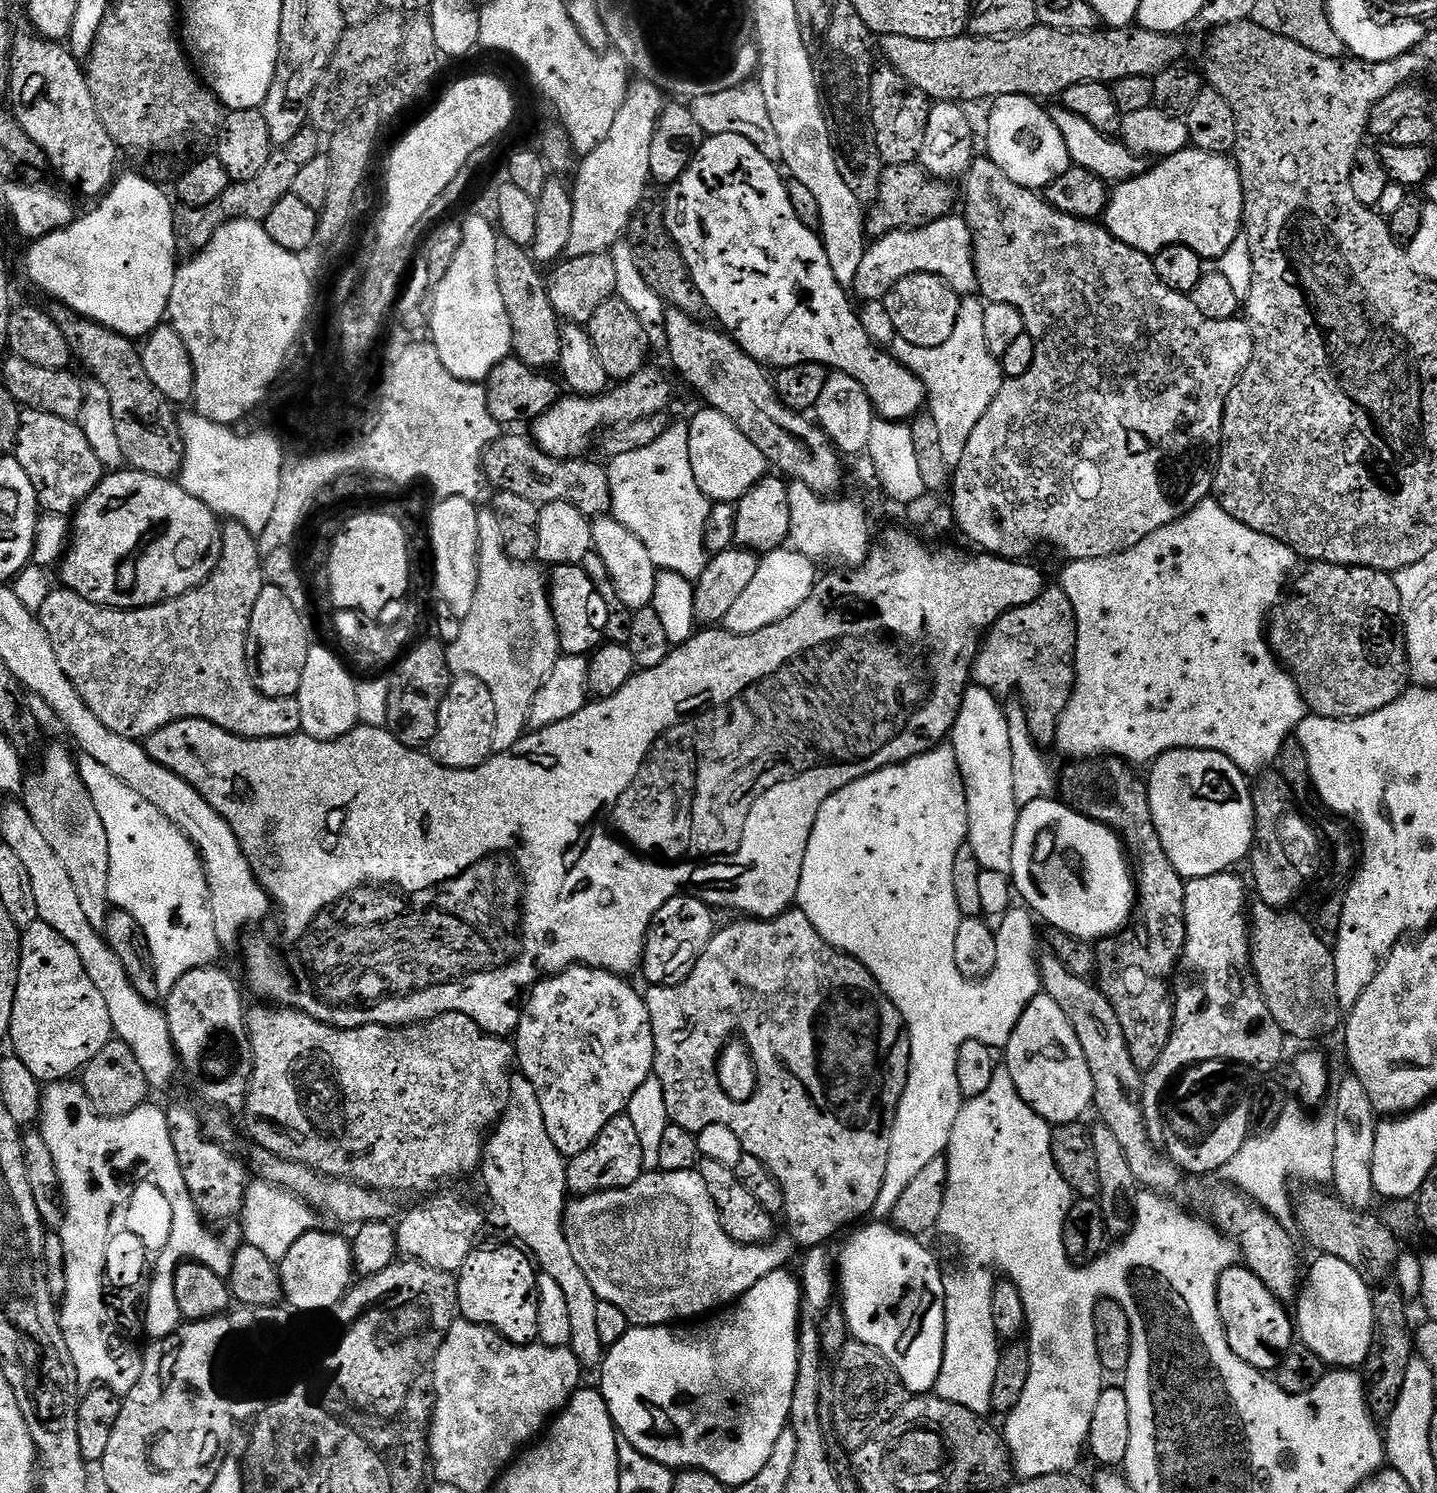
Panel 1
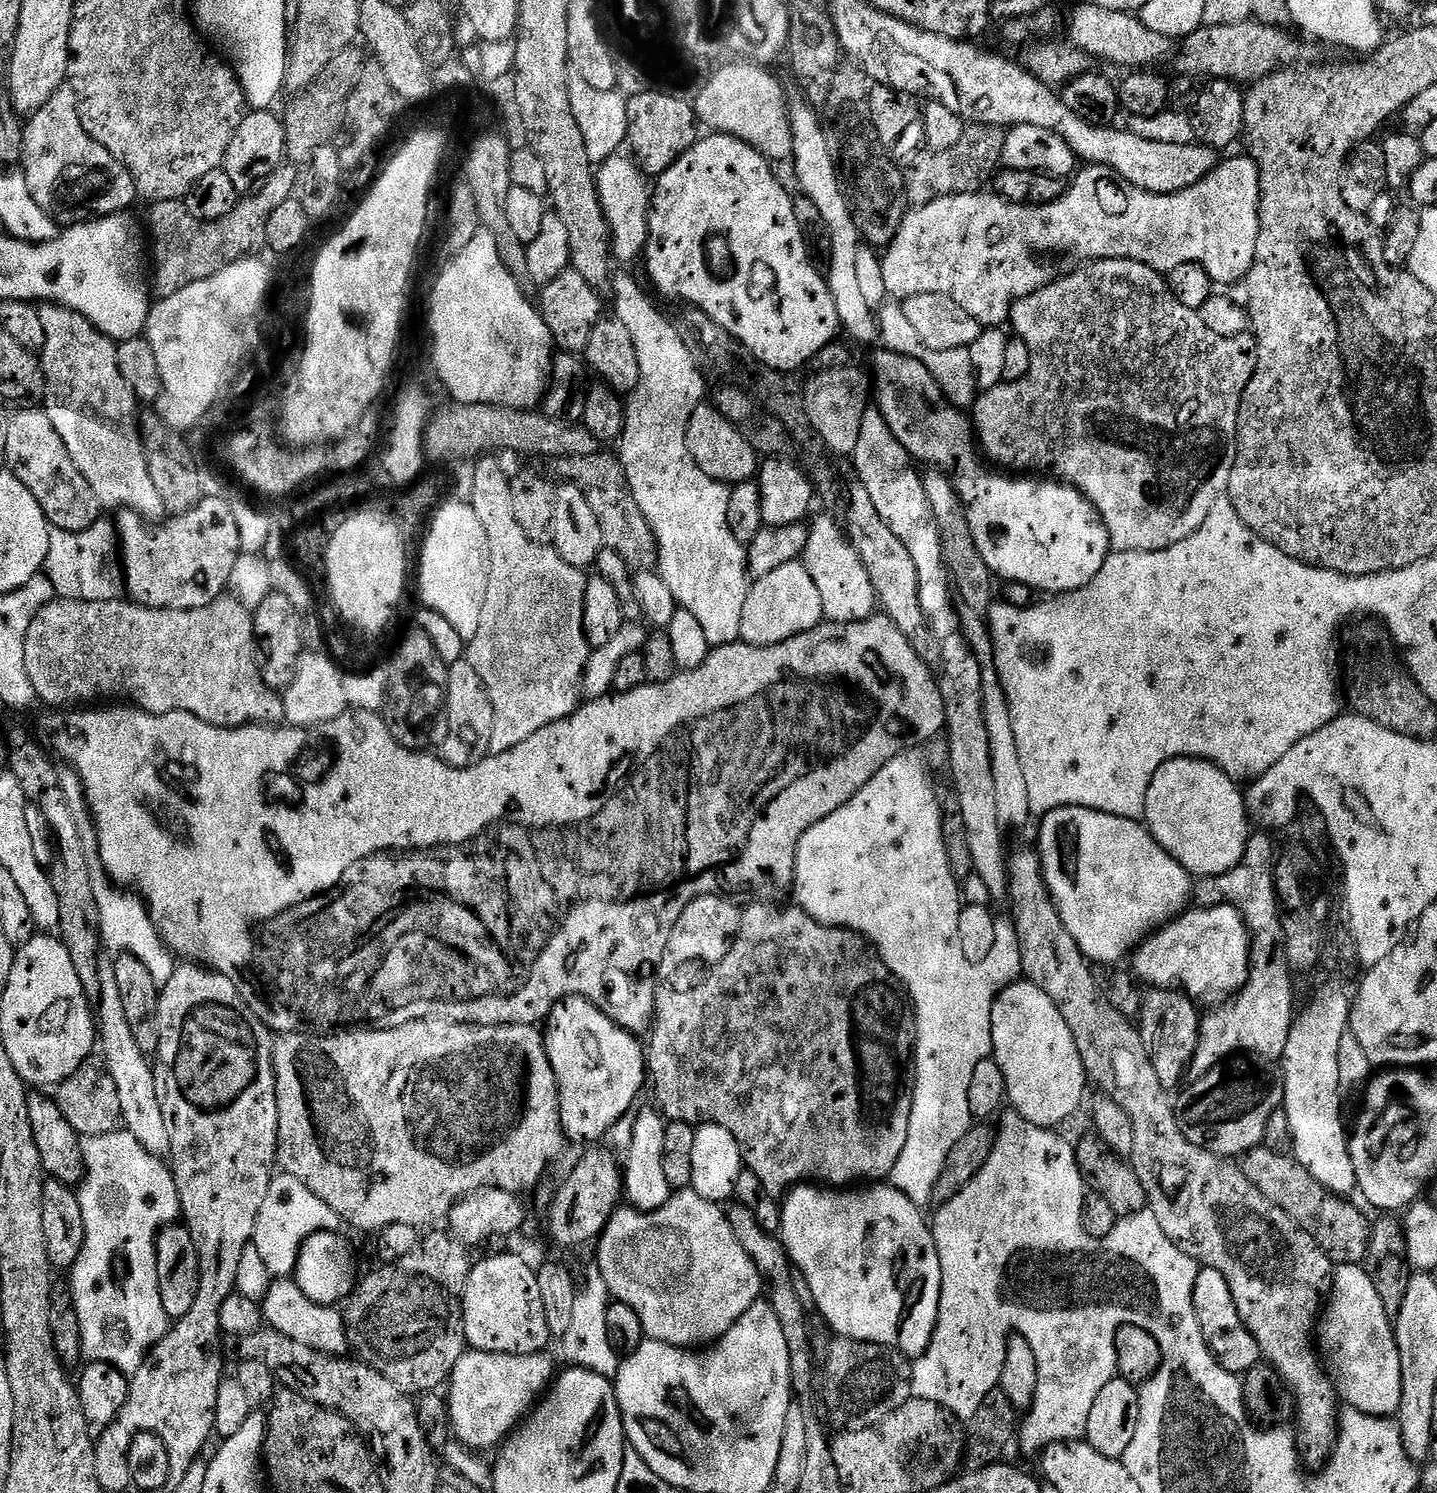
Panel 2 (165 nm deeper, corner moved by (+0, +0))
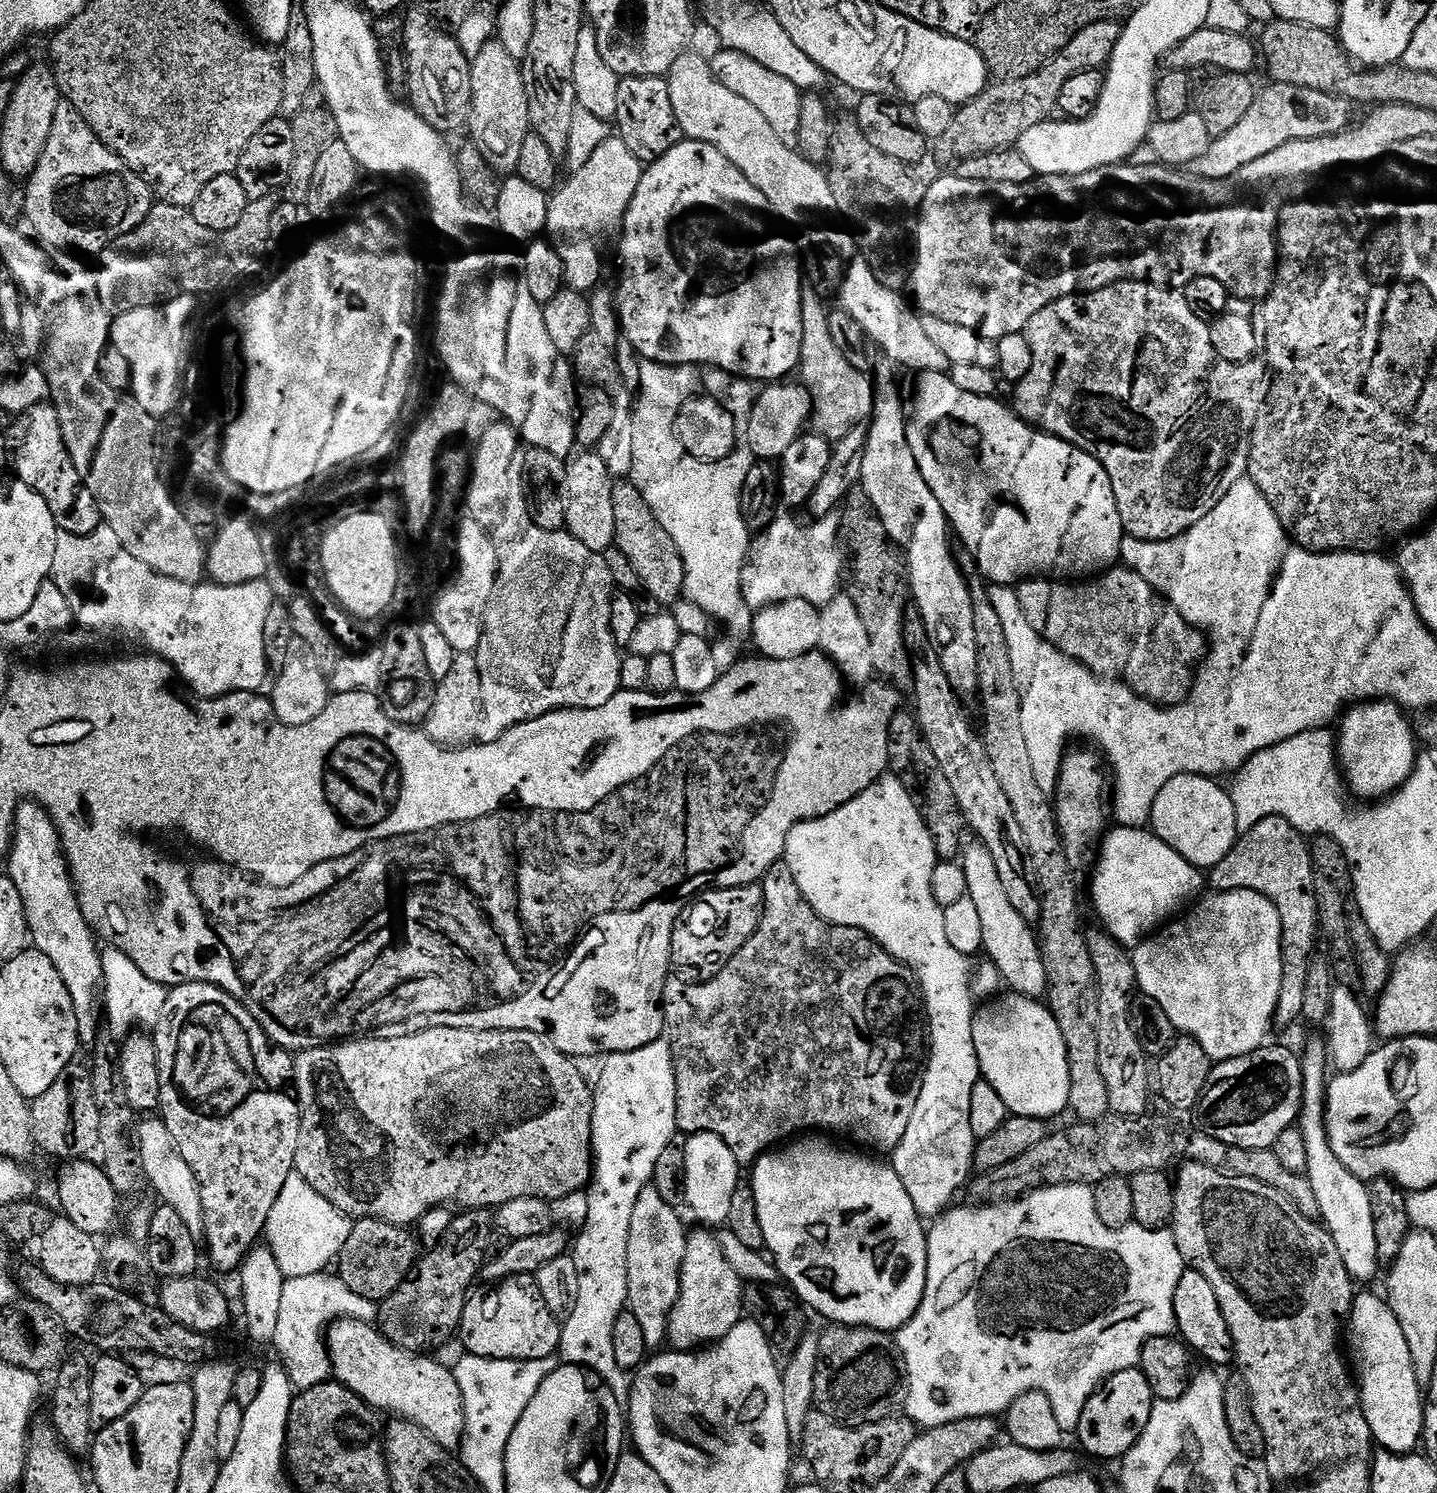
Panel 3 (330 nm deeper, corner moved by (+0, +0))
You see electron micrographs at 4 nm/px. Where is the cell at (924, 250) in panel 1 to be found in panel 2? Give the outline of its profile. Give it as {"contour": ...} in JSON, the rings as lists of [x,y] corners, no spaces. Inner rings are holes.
{"contour":[[[1247,154],[1221,159],[1202,182],[1198,182],[1193,188],[1187,188],[1174,194],[1150,194],[1146,190],[1138,190],[1130,182],[1123,180],[1114,170],[1103,168],[1097,164],[1084,166],[1075,173],[1070,186],[1065,187],[1064,196],[1049,204],[1030,206],[1029,204],[1015,204],[1009,200],[1003,200],[1001,196],[989,194],[987,191],[967,192],[966,194],[953,194],[943,196],[929,204],[913,207],[905,212],[904,221],[894,238],[894,242],[888,245],[882,256],[882,278],[886,281],[886,290],[893,301],[903,302],[914,298],[918,294],[942,294],[954,298],[984,328],[998,328],[1009,323],[1012,308],[1023,296],[1029,296],[1037,292],[1039,288],[1045,288],[1061,276],[1069,276],[1071,272],[1077,272],[1085,264],[1093,260],[1133,260],[1150,266],[1155,272],[1167,274],[1178,270],[1183,264],[1201,264],[1210,274],[1210,278],[1217,284],[1239,285],[1248,275],[1248,271],[1254,266],[1254,250],[1258,250],[1258,230],[1260,229],[1260,171]]]}

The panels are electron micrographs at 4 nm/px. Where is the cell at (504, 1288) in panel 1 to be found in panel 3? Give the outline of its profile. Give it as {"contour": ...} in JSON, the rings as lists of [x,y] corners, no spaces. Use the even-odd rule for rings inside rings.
{"contour":[[[535,1275],[511,1276],[489,1288],[492,1288],[489,1292],[473,1291],[464,1307],[458,1339],[464,1344],[465,1353],[502,1360],[532,1360],[557,1355],[562,1324],[546,1307]]]}

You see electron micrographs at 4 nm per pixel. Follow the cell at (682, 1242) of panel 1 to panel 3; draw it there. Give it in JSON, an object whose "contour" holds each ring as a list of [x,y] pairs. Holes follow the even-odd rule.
{"contour":[[[700,1231],[704,1232],[687,1233],[678,1302],[668,1316],[667,1343],[678,1352],[691,1352],[699,1349],[705,1342],[721,1340],[726,1334],[730,1334],[730,1330],[734,1330],[734,1326],[745,1315],[745,1285],[727,1262],[717,1237],[708,1233],[711,1231]]]}

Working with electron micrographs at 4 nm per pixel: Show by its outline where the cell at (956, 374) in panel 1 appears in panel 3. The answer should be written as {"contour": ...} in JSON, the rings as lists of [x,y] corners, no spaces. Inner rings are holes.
{"contour":[[[863,258],[853,259],[847,265],[844,284],[838,293],[838,300],[844,303],[841,304],[843,311],[848,312],[850,318],[854,318],[854,322],[858,322],[858,326],[862,326],[869,341],[877,349],[880,347],[884,351],[881,353],[893,364],[901,369],[913,368],[916,374],[947,373],[950,365],[946,354],[941,354],[934,347],[934,342],[926,335],[926,326],[918,315],[917,309],[907,299],[904,301],[902,297],[900,292],[882,286],[882,282],[878,282],[878,278],[874,278],[874,270],[870,270],[870,266]]]}

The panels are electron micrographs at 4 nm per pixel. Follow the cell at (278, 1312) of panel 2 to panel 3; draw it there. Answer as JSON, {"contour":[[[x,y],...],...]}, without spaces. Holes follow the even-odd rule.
{"contour":[[[335,1321],[327,1329],[326,1347],[331,1360],[331,1375],[354,1394],[358,1394],[358,1398],[362,1398],[369,1408],[381,1408],[384,1412],[392,1412],[388,1414],[393,1417],[417,1424],[422,1430],[426,1430],[426,1434],[430,1434],[430,1438],[434,1438],[434,1442],[438,1442],[438,1446],[449,1450],[459,1449],[464,1428],[463,1400],[452,1370],[443,1368],[431,1355],[408,1352],[394,1346],[384,1337],[379,1327],[366,1321]]]}

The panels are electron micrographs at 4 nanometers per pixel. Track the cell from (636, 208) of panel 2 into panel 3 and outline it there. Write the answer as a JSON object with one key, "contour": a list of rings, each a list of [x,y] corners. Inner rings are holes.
{"contour":[[[610,136],[594,150],[582,169],[571,173],[570,180],[551,195],[545,233],[556,245],[558,258],[562,260],[565,285],[575,292],[591,293],[601,283],[606,250],[619,241],[626,210],[641,181],[643,169],[626,144],[618,136]]]}

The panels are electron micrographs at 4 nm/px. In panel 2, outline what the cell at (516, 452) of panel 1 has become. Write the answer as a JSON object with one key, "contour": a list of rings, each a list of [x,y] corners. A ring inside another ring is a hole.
{"contour":[[[598,450],[589,456],[574,456],[559,461],[560,472],[565,481],[577,484],[586,494],[586,502],[594,509],[594,514],[602,526],[602,538],[605,548],[622,554],[622,558],[636,572],[651,572],[659,565],[659,546],[654,538],[654,530],[650,530],[650,522],[646,522],[646,514],[638,510],[638,502],[634,502],[634,494],[628,485],[624,467],[620,465],[619,455],[612,456],[604,450]]]}

